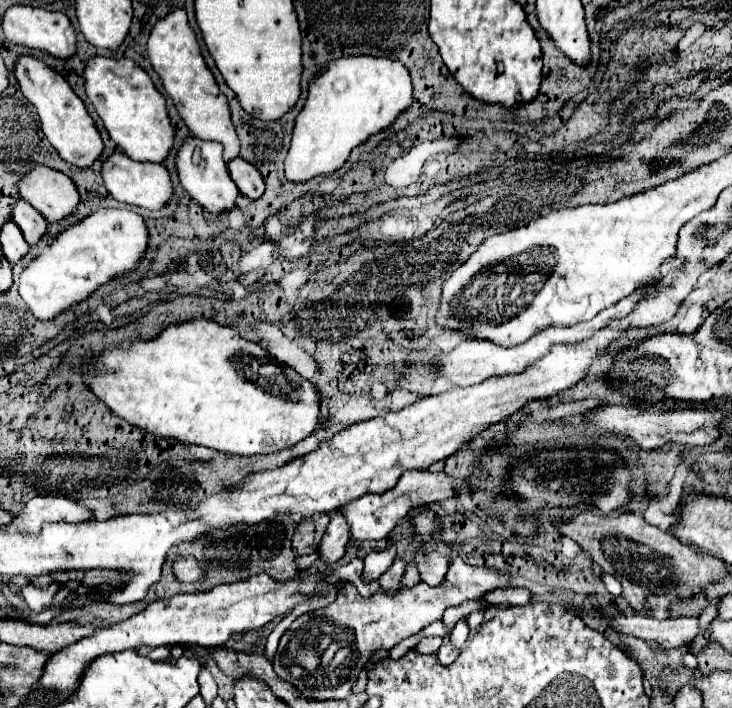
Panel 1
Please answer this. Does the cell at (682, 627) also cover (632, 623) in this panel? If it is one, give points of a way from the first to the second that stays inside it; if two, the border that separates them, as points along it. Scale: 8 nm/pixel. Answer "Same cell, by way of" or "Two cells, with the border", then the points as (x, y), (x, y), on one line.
Same cell, by way of (658, 629)

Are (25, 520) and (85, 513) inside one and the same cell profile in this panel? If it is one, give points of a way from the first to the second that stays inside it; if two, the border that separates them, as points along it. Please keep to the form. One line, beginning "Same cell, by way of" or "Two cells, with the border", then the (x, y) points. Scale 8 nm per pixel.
Same cell, by way of (40, 514)

